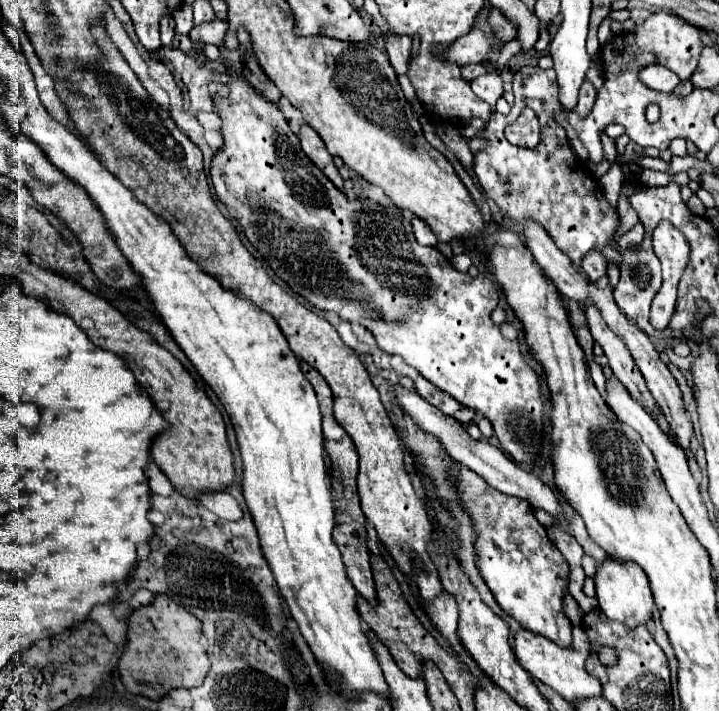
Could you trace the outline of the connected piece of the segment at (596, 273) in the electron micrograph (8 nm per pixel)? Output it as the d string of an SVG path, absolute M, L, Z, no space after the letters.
M590 251L590 255L584 257L584 261L582 261L582 269L588 275L588 279L592 279L592 281L604 277L606 275L606 267L608 267L608 261L598 251Z

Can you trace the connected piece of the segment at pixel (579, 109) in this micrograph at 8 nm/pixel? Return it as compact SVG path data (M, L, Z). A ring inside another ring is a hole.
M584 81L582 87L580 87L580 97L578 97L578 105L576 105L576 113L580 117L586 117L592 107L594 107L594 101L596 101L596 89L590 81Z

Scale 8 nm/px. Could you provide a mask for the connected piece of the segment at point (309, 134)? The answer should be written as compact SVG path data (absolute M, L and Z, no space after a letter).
M302 123L298 137L300 137L300 147L302 147L302 151L306 153L306 157L308 157L338 189L342 189L342 187L344 187L344 181L342 181L342 177L340 177L340 173L338 173L338 169L336 169L336 165L334 165L334 161L332 161L332 155L328 155L324 143L320 141L318 133L316 133L312 127L308 127L306 123Z

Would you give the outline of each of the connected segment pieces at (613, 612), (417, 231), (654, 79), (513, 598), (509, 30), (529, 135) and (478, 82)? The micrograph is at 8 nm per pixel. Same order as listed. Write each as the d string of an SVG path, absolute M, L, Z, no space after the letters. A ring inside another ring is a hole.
M608 557L604 563L598 565L596 575L594 575L594 583L596 583L598 605L608 619L626 623L628 627L636 627L636 625L652 619L652 601L654 601L652 589L650 589L648 577L644 575L642 567L638 567L636 563L618 561L618 559Z
M416 215L412 217L412 227L414 227L414 235L416 235L420 245L436 245L438 243L436 235L432 233L432 229L420 217L416 217Z
M646 67L646 69L640 71L640 79L642 79L646 85L650 85L650 87L654 87L654 89L658 89L658 91L664 91L664 93L674 91L674 87L680 83L678 75L672 73L672 71L668 71L666 67L660 67L660 69Z
M456 465L452 473L458 477L458 491L478 533L478 569L498 605L524 629L548 637L558 647L570 649L572 623L564 613L568 563L558 547L548 539L546 529L532 515L530 503L496 491L464 465Z
M490 9L488 25L494 29L494 37L498 37L502 43L508 43L508 41L516 39L516 33L518 33L516 23L506 19L504 15L496 15L496 9Z
M524 109L520 117L504 129L504 135L512 145L536 147L536 143L540 141L540 125L536 123L536 115Z
M496 71L474 79L470 83L470 87L482 101L488 101L490 107L494 107L494 103L502 97L502 79L500 79L500 75Z

